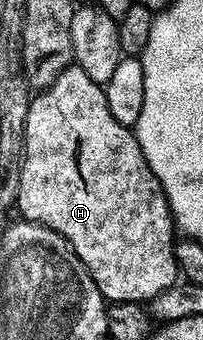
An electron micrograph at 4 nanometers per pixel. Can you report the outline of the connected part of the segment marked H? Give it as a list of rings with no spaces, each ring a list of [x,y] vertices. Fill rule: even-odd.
[[[71,65],[63,69],[49,87],[39,90],[30,101],[26,119],[26,144],[24,158],[20,163],[19,189],[16,198],[16,210],[22,215],[21,218],[28,223],[38,223],[41,227],[52,229],[66,238],[70,248],[80,257],[80,261],[86,267],[87,273],[96,281],[103,299],[110,303],[134,302],[145,304],[154,299],[164,289],[168,289],[179,282],[180,272],[178,262],[174,256],[176,242],[176,228],[174,218],[170,216],[170,206],[166,203],[166,195],[162,192],[160,181],[152,173],[148,161],[138,144],[137,134],[131,128],[120,125],[116,117],[108,109],[108,101],[103,84],[92,81],[83,67]]]

